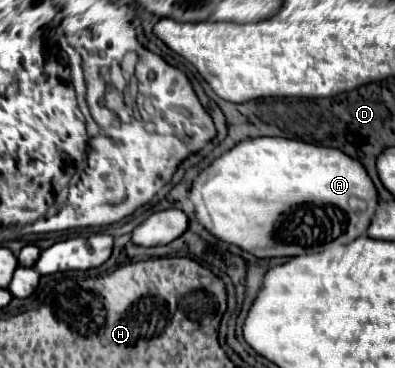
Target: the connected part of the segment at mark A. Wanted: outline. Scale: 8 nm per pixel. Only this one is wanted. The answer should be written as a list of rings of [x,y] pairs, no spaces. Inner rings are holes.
[[[250,138],[210,164],[190,188],[190,200],[204,228],[258,258],[322,252],[330,242],[348,244],[362,236],[378,210],[378,190],[358,160],[328,146],[288,138]]]

